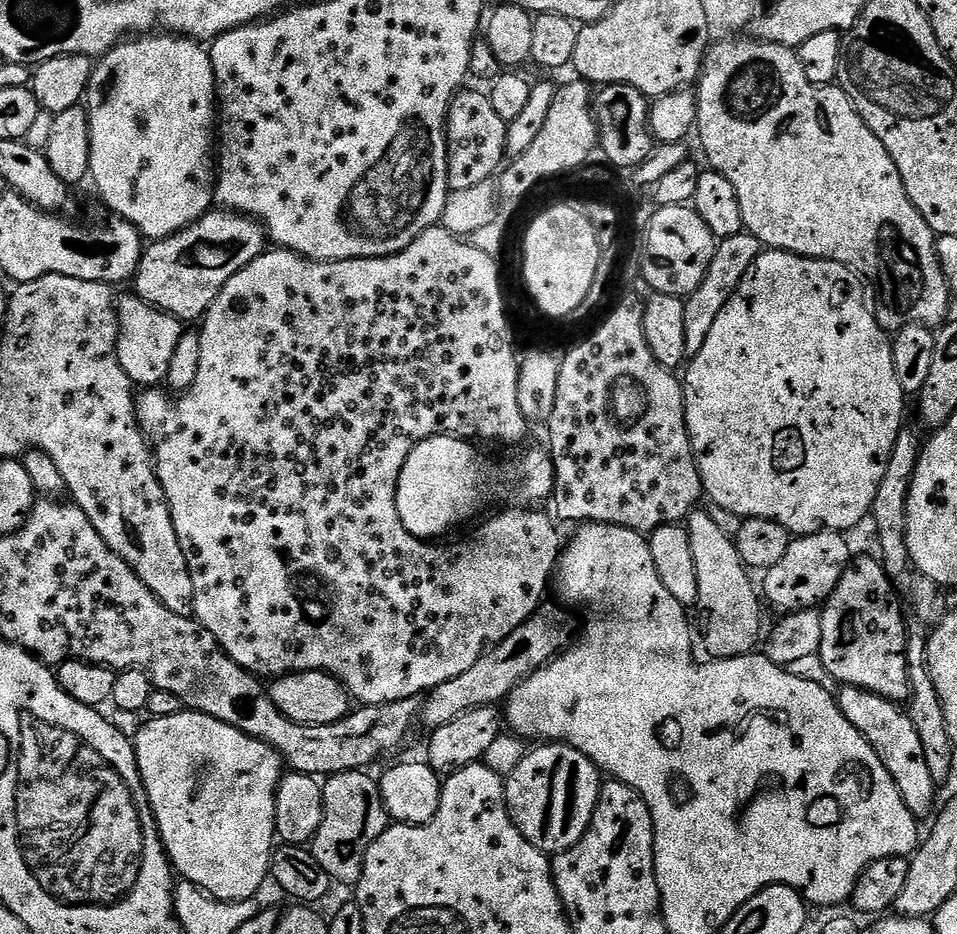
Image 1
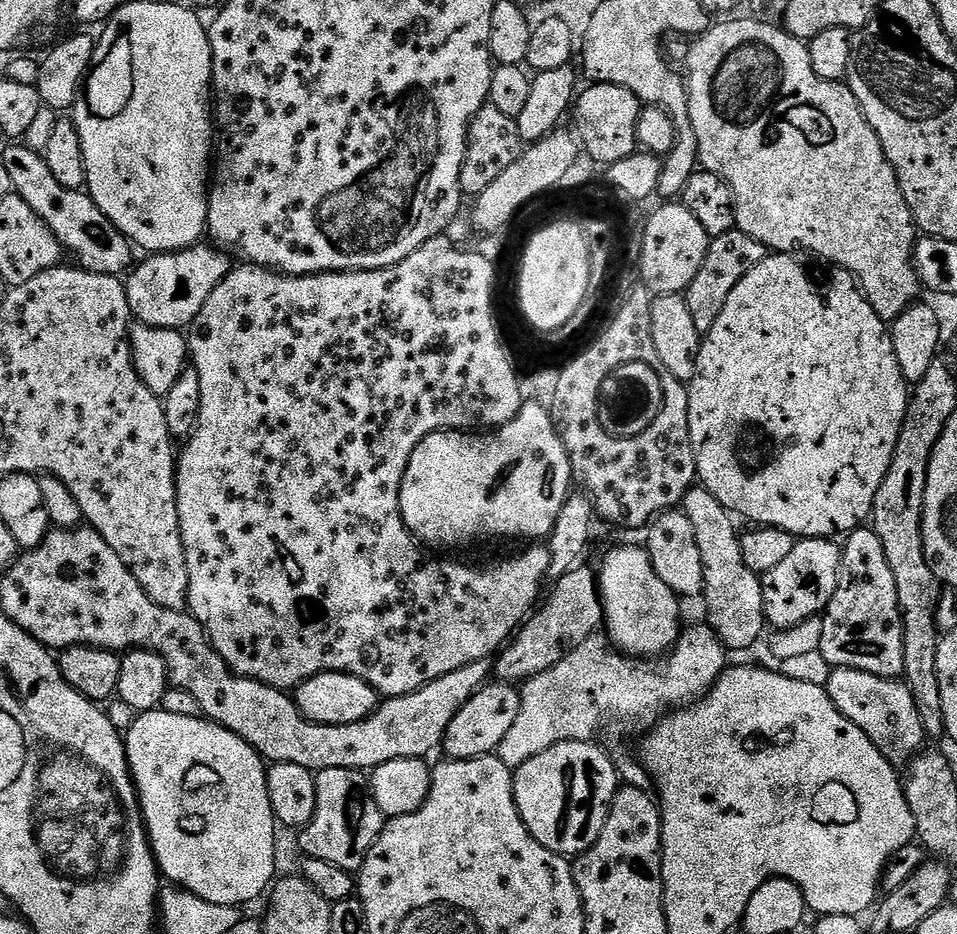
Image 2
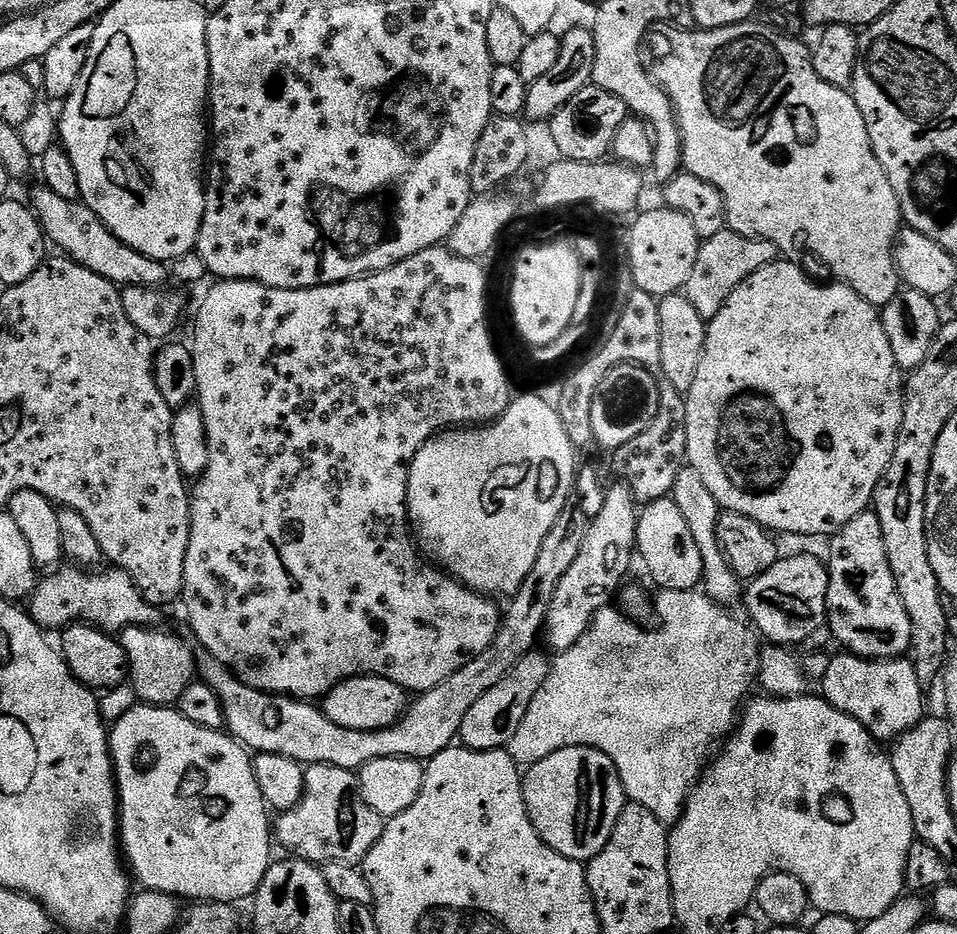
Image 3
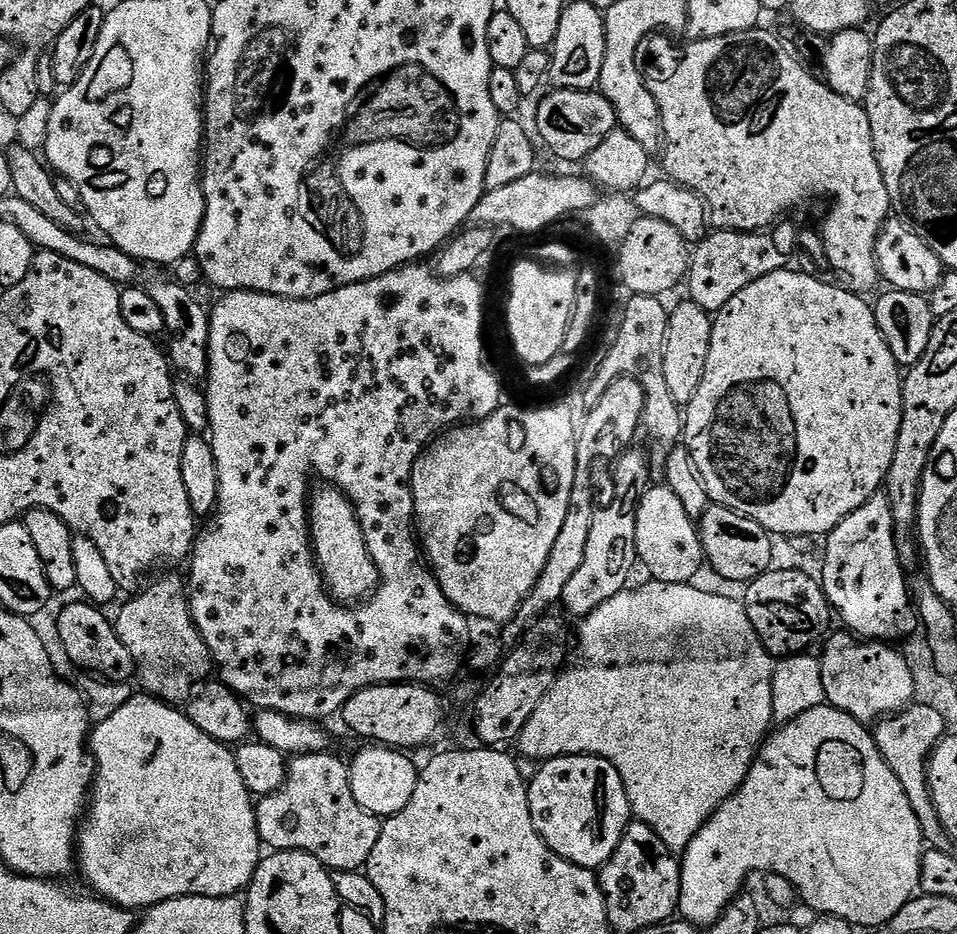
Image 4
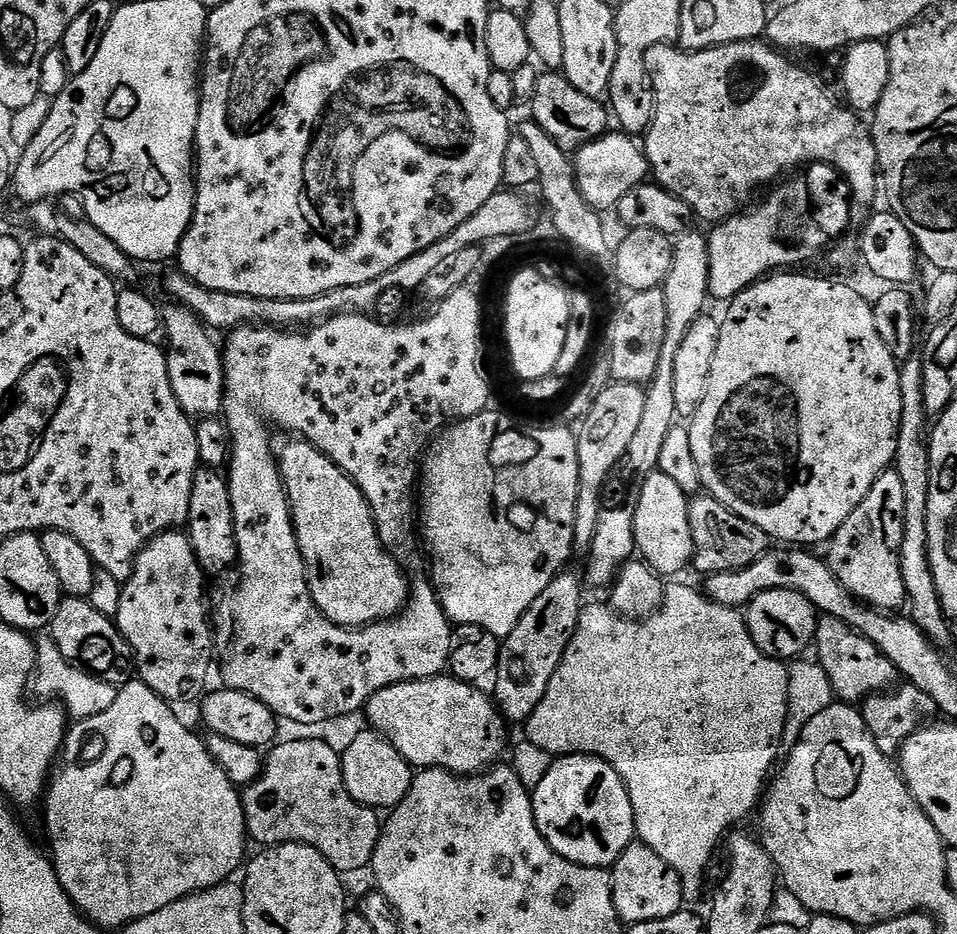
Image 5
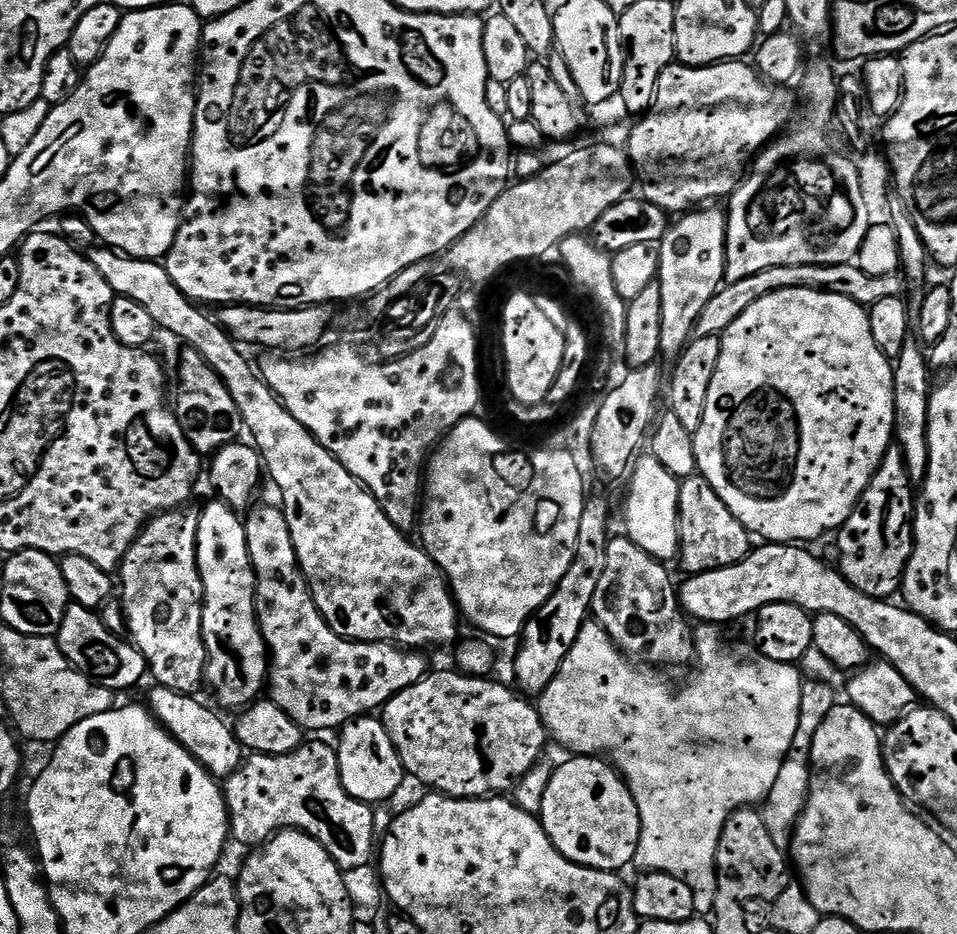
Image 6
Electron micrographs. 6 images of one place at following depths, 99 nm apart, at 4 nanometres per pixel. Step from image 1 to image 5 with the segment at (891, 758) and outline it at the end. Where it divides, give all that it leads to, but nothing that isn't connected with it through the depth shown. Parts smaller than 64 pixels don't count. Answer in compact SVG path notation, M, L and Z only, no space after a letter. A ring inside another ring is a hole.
M824 618L817 623L814 652L820 655L818 663L829 675L830 686L843 703L859 705L869 696L891 689L897 683L896 667L884 657L882 650L840 620Z

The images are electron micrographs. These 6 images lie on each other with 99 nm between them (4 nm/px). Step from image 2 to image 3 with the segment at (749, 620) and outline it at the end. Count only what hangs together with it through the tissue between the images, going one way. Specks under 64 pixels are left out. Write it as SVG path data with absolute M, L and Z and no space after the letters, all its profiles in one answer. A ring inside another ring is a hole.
M685 466L678 474L678 482L674 482L674 490L670 499L676 503L678 510L682 510L682 518L686 518L686 526L690 526L690 534L694 534L694 542L698 542L698 550L702 550L703 591L717 604L732 606L732 603L739 596L741 599L742 581L740 577L734 574L732 567L728 565L722 546L718 542L716 527L722 511L720 503L716 501L714 494L710 494L710 489L706 487L706 482L702 482L698 470L694 470L691 466Z

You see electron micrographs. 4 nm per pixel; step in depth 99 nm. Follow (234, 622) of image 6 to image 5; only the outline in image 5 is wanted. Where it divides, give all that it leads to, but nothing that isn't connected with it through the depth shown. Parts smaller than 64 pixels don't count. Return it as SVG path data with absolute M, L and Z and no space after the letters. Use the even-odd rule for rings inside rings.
M197 468L190 490L190 514L186 525L186 535L192 541L192 549L201 568L209 577L220 576L228 567L237 563L240 551L236 545L234 510L230 502L228 481L215 468Z

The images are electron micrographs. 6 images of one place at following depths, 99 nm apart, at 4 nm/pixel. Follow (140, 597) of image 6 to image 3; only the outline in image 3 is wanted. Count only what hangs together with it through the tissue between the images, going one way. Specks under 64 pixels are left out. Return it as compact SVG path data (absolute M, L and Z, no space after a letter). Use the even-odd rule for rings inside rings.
M133 626L119 633L118 639L128 659L128 675L130 687L136 691L137 701L148 706L172 706L182 698L182 690L194 683L194 675L198 670L198 660L187 646L172 632L163 632L160 626Z

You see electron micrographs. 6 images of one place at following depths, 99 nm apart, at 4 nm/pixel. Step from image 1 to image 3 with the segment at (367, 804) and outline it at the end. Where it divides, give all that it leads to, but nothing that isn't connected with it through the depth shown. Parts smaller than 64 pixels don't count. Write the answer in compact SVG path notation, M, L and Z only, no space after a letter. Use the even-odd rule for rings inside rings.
M310 764L304 774L300 804L275 817L274 840L288 851L285 853L317 866L330 862L360 866L384 833L385 823L385 817L370 810L360 797L355 771L329 764Z

